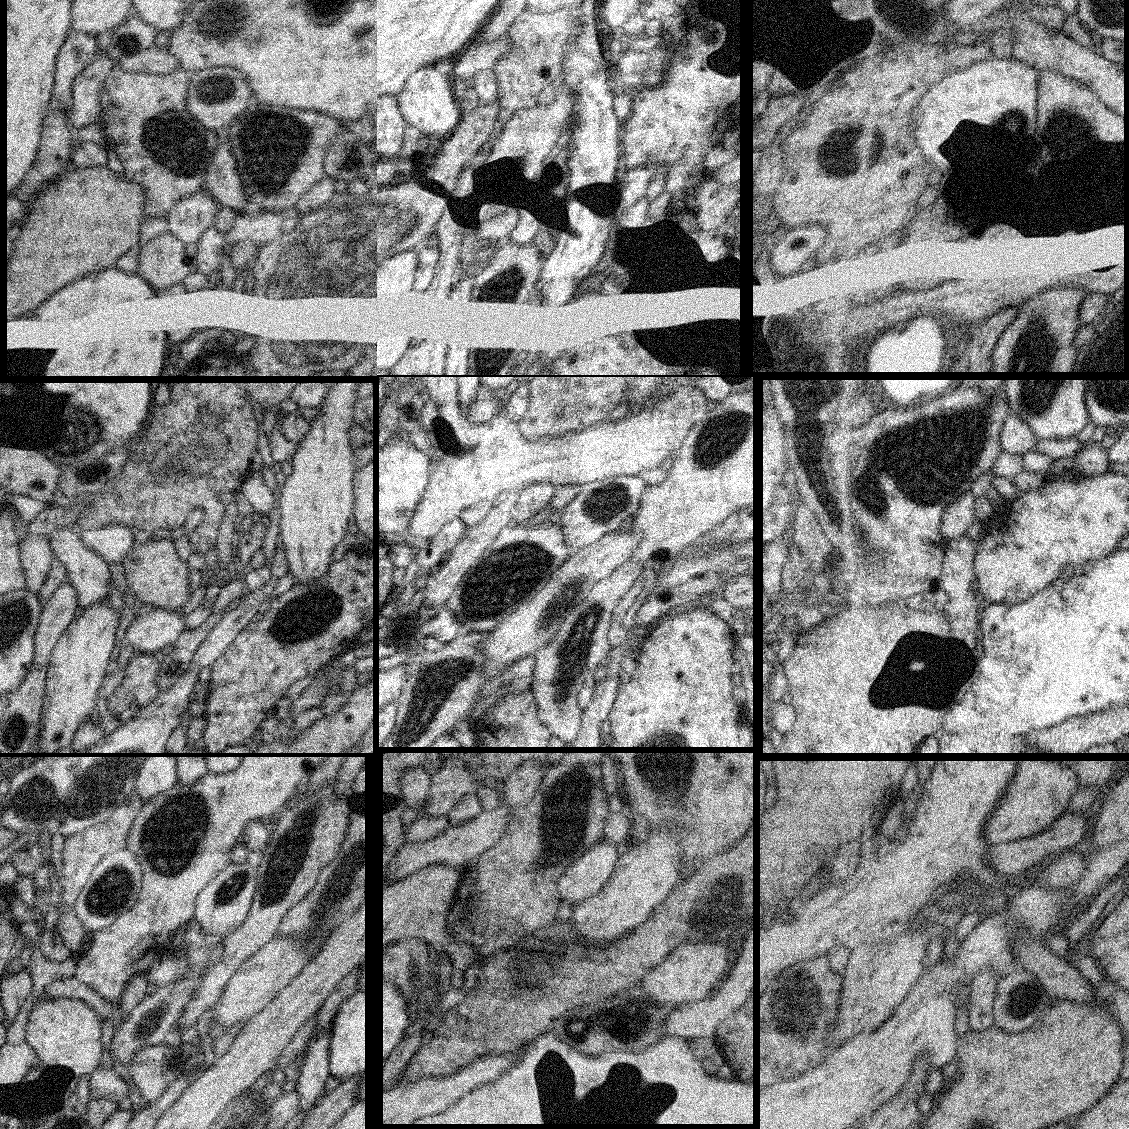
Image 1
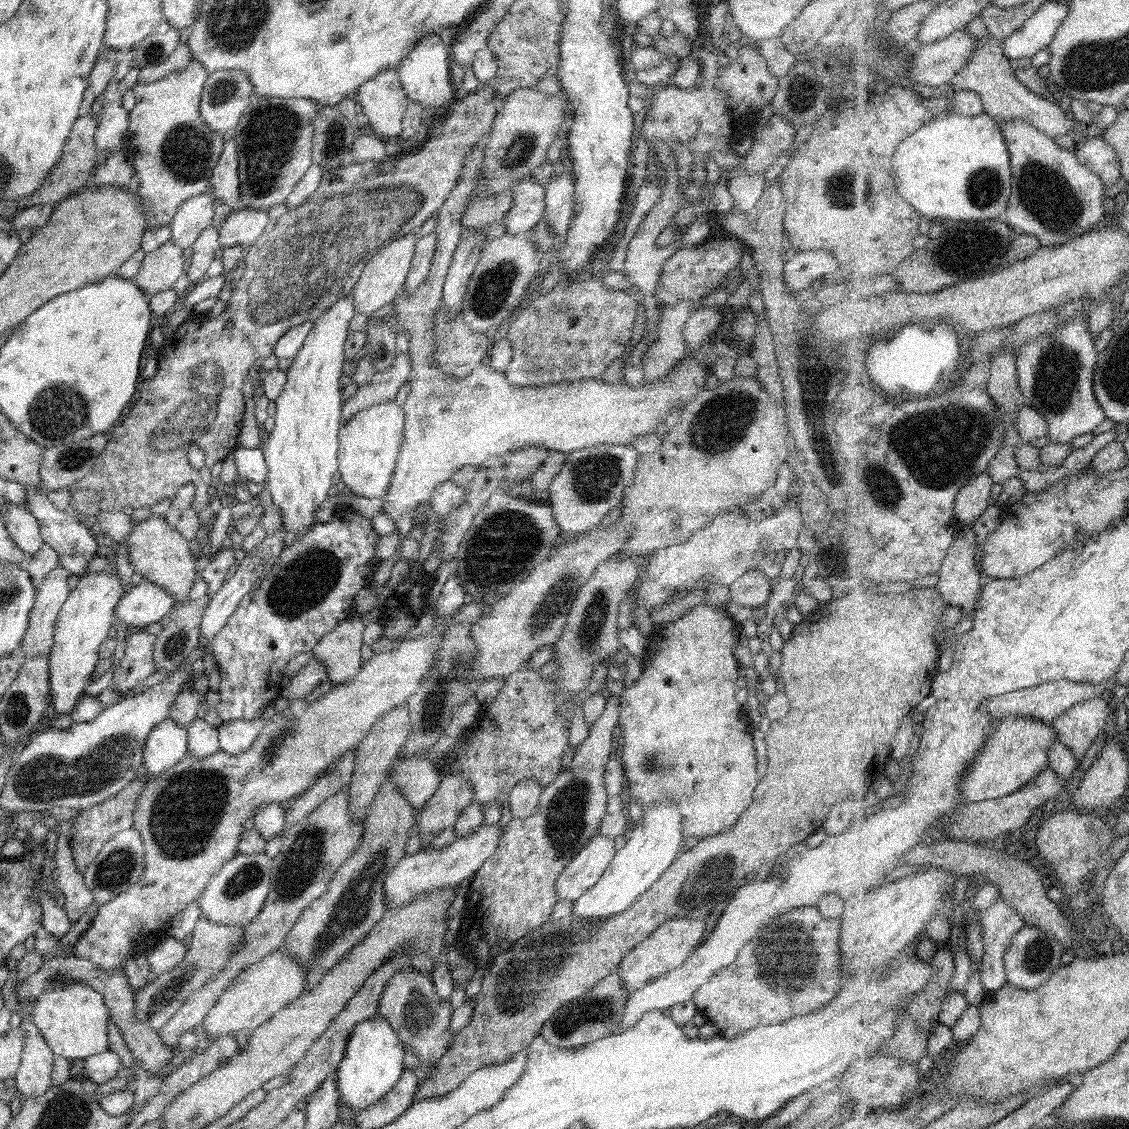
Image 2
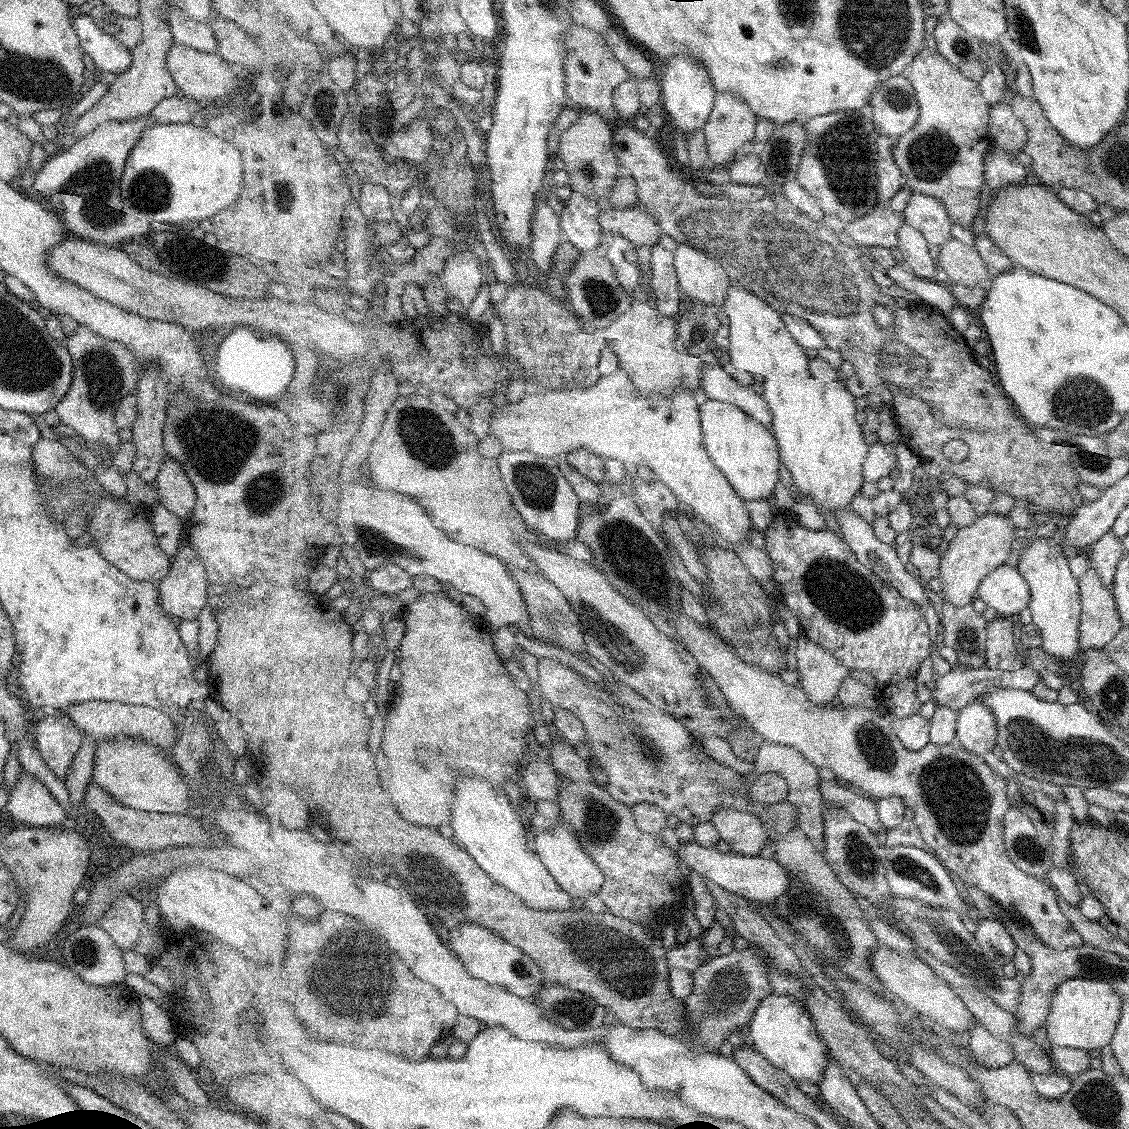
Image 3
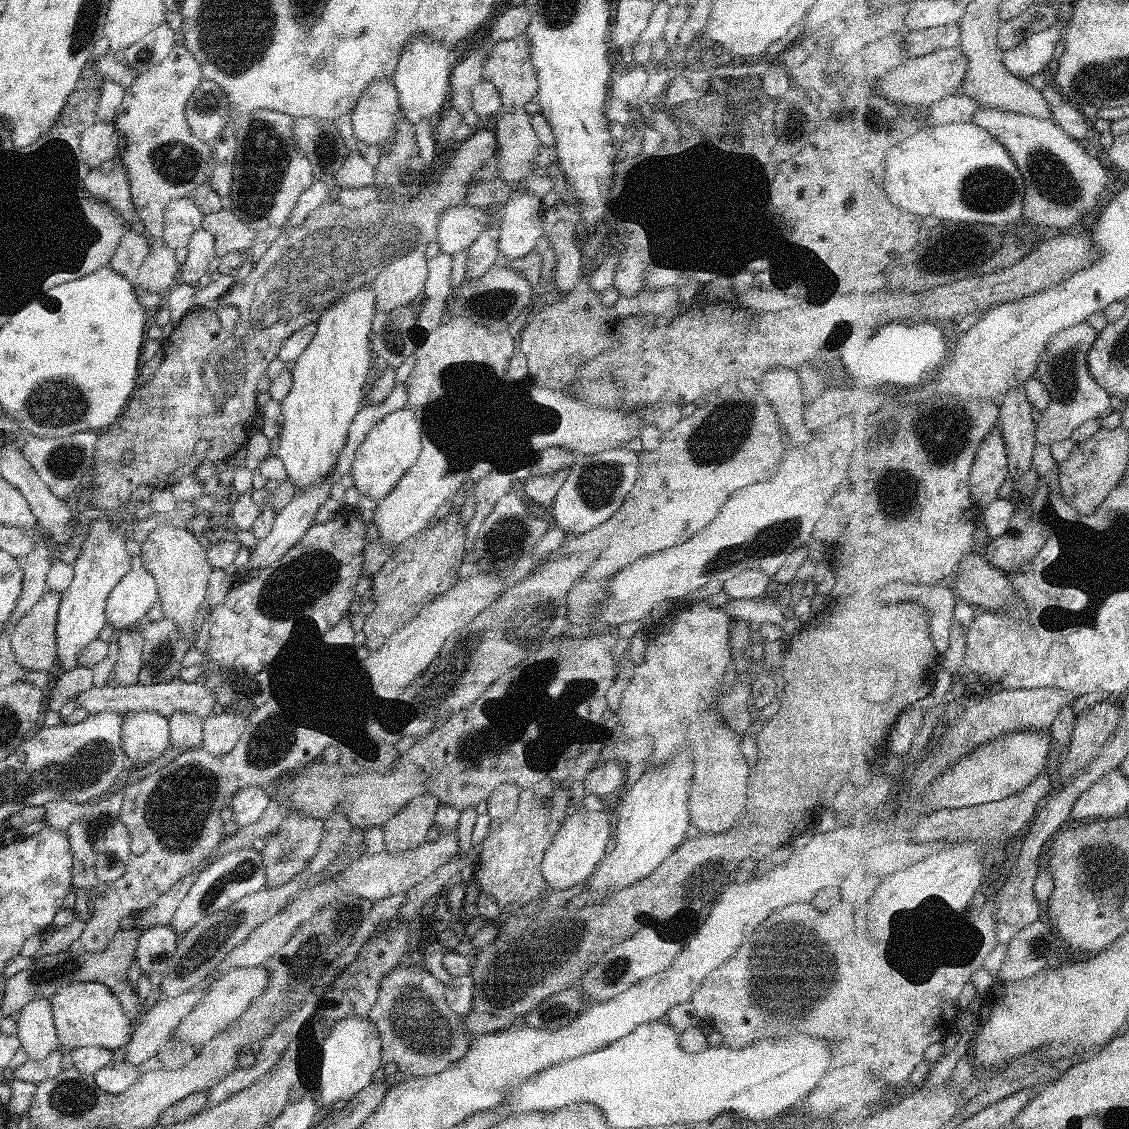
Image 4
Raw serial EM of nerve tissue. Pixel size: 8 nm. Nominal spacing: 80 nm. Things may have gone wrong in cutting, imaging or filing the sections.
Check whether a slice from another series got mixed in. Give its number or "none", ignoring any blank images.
none

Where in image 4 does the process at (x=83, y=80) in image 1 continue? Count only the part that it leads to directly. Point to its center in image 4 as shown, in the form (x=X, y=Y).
(x=97, y=144)

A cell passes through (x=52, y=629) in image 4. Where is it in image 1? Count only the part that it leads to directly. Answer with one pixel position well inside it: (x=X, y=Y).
(x=61, y=610)

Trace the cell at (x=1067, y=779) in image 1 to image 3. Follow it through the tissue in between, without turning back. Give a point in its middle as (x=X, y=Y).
(x=137, y=774)

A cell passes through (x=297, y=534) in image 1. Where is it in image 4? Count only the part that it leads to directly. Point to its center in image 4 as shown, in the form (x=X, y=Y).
(x=324, y=394)

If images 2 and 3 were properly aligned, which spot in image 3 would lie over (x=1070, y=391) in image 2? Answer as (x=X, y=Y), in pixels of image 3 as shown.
(x=89, y=382)

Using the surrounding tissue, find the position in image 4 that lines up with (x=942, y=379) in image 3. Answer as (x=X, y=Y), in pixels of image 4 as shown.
(x=186, y=383)

